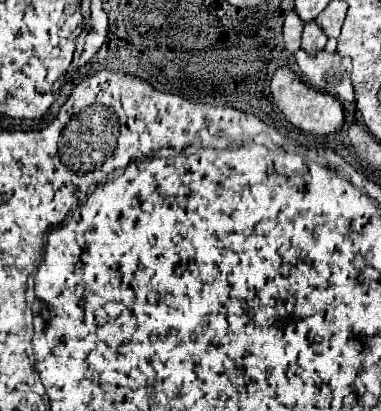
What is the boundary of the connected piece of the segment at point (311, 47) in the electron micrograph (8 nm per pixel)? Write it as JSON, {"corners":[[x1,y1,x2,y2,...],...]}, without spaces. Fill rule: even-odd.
{"corners":[[310,21,310,23,304,23,304,33,302,33,302,49,308,51,310,55,318,53,324,49,328,37,324,35,324,31,318,27,316,21]]}

